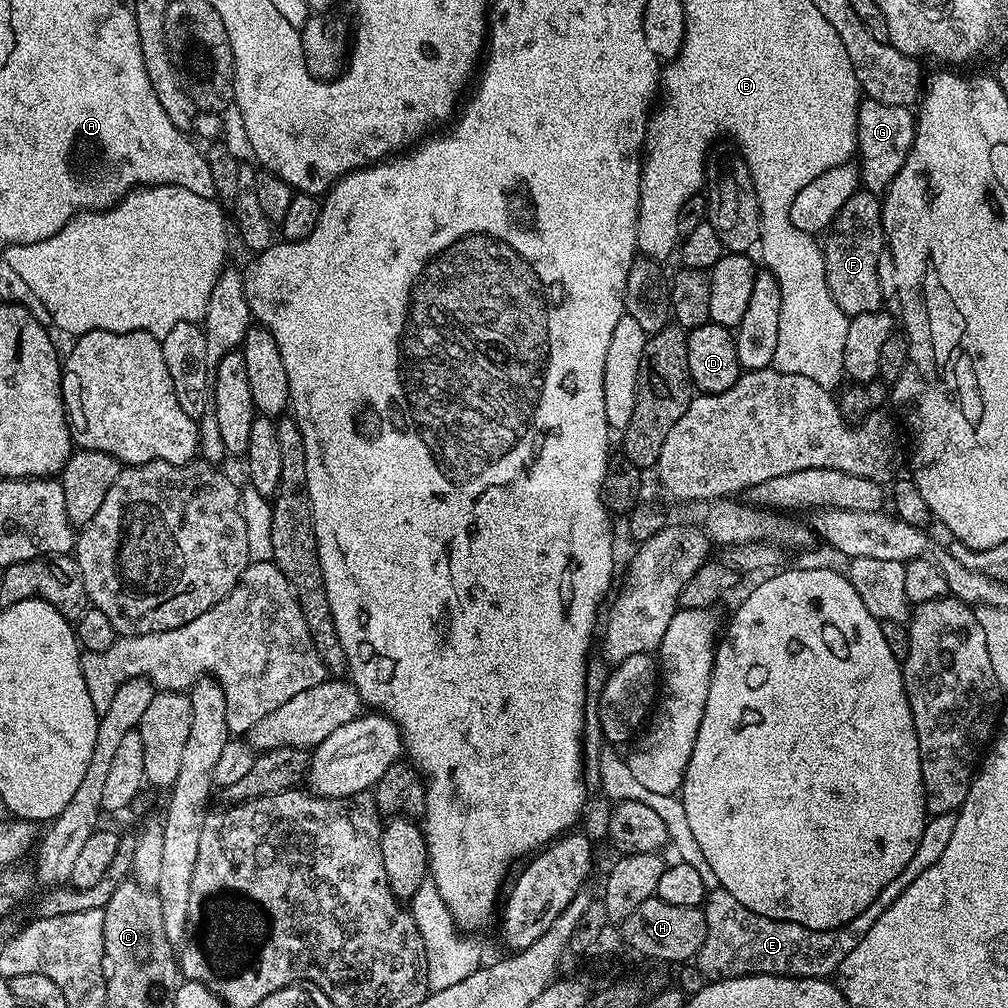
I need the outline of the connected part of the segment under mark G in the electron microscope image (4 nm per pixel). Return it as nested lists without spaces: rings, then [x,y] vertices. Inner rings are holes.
[[[861,99],[860,109],[856,112],[856,146],[860,183],[867,191],[877,194],[887,192],[890,182],[894,182],[898,170],[902,170],[910,154],[915,133],[916,122],[912,108],[886,106],[877,100]]]

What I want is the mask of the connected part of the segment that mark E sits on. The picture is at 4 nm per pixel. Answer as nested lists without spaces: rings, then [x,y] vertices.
[[[951,812],[932,816],[924,825],[918,850],[914,850],[914,858],[910,858],[906,870],[902,870],[902,874],[898,874],[898,878],[894,878],[890,886],[882,889],[878,898],[874,898],[874,902],[870,902],[870,906],[866,906],[866,910],[862,910],[858,918],[830,930],[810,930],[806,926],[798,926],[798,922],[759,916],[754,914],[754,910],[746,910],[746,906],[742,906],[742,902],[738,902],[738,898],[734,898],[734,894],[730,894],[725,888],[717,886],[711,889],[702,905],[706,918],[706,938],[698,953],[701,970],[712,980],[758,975],[831,977],[840,967],[842,958],[846,958],[846,954],[850,954],[850,950],[858,946],[866,930],[870,930],[870,926],[874,926],[874,922],[882,918],[894,898],[898,898],[898,894],[902,894],[902,890],[906,890],[906,886],[910,886],[910,882],[914,882],[914,878],[918,878],[918,874],[926,870],[926,866],[942,858],[942,850],[946,850],[950,834],[954,834],[955,825],[956,817]]]

